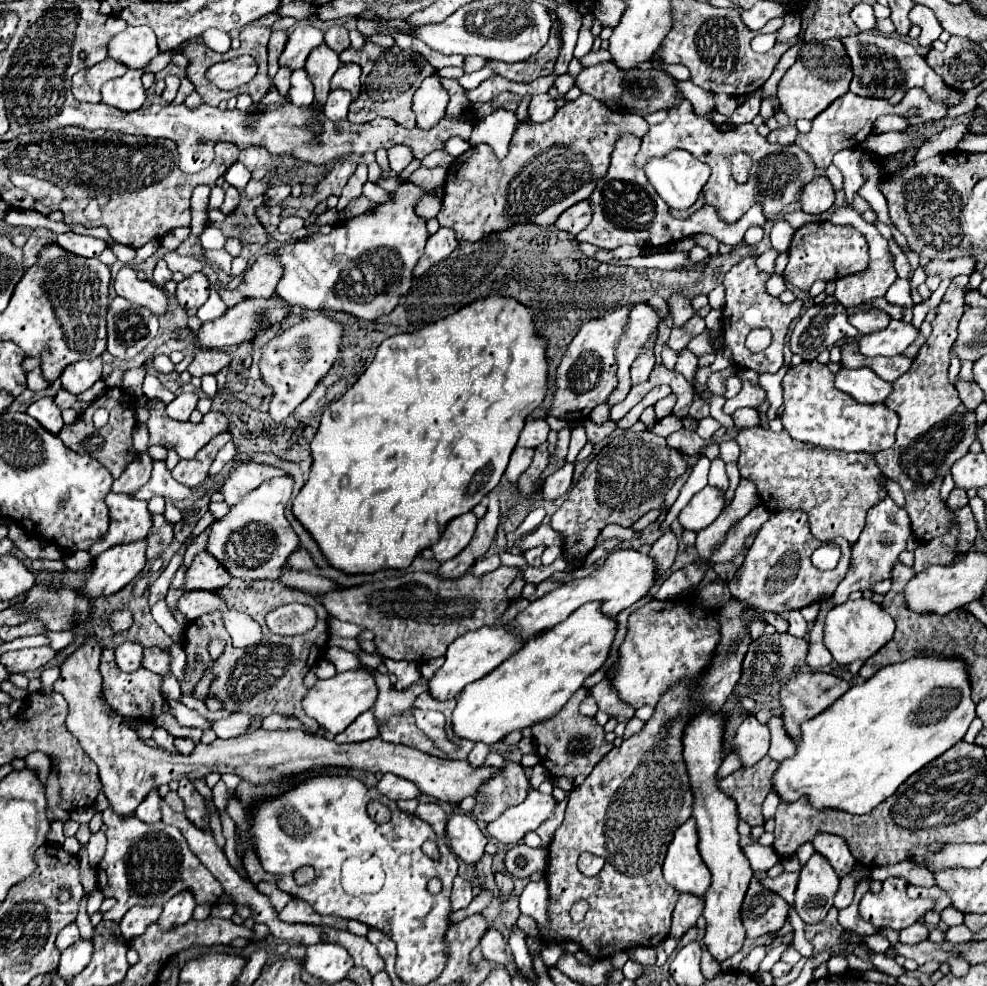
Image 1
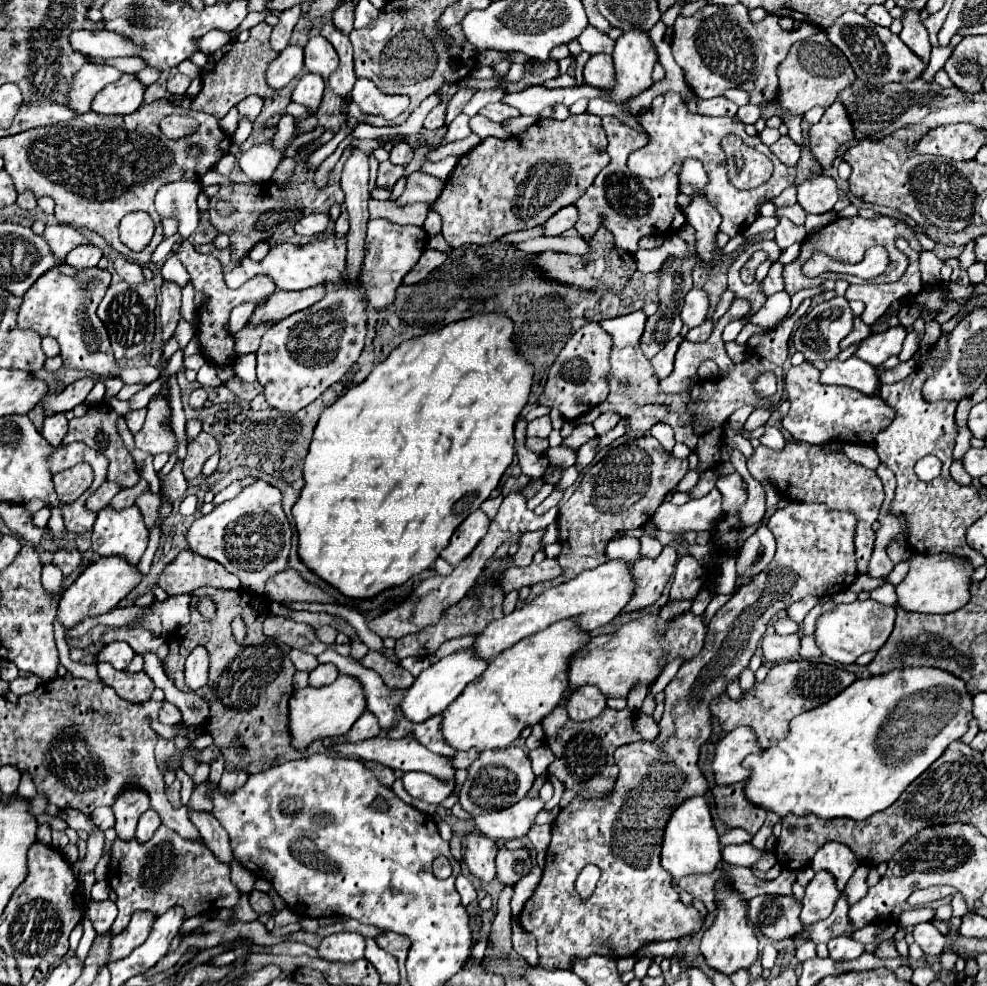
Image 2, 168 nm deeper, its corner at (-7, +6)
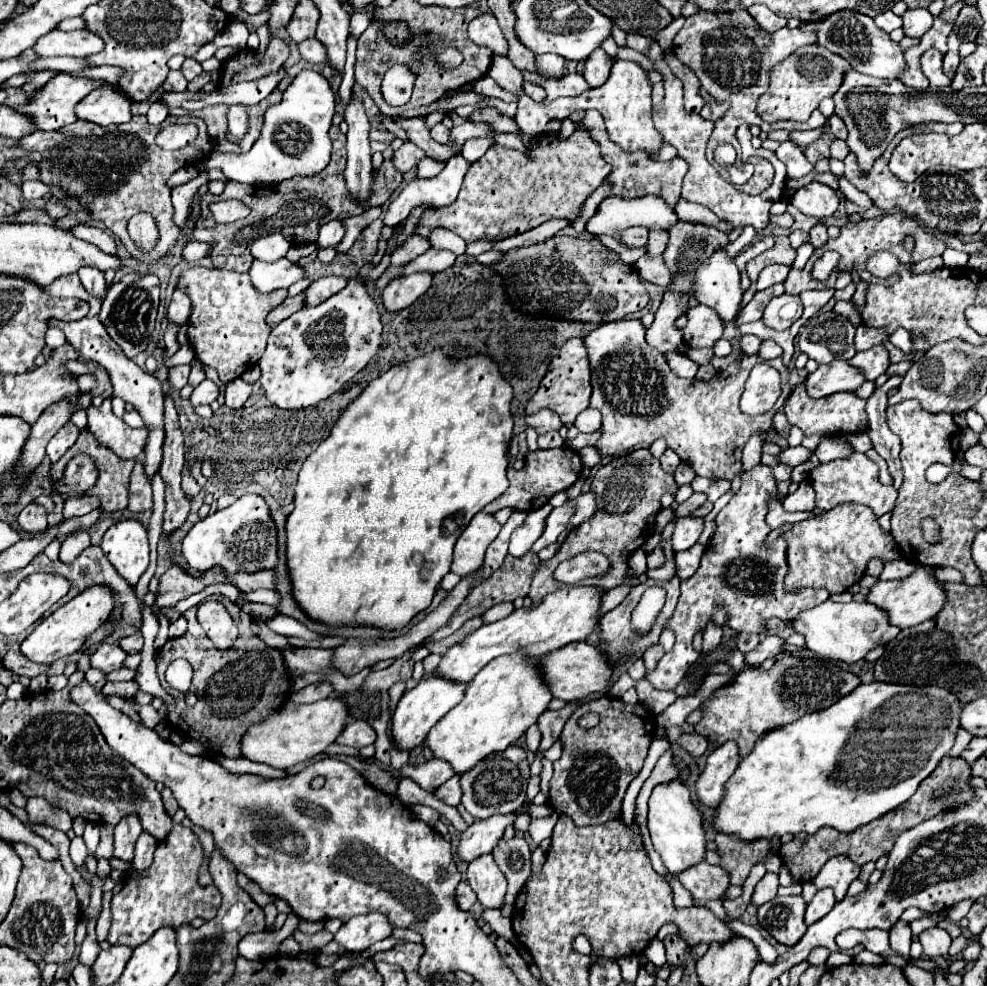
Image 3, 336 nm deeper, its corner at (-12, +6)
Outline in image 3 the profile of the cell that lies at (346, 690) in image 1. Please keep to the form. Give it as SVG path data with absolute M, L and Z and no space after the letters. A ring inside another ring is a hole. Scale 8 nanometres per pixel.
M324 698L314 704L288 704L286 708L274 712L264 722L258 722L246 730L240 744L240 754L246 760L268 764L272 768L288 770L298 762L306 762L316 754L324 752L346 726L346 706L338 698Z

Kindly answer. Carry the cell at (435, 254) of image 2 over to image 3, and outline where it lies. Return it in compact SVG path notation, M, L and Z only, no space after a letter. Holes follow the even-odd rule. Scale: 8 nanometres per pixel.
M408 274L392 280L382 292L384 308L388 312L402 312L404 308L412 306L420 296L424 296L430 284L432 284L430 274Z

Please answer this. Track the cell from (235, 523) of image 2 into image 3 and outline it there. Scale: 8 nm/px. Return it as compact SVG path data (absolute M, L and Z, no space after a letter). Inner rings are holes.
M244 494L232 506L218 510L194 524L194 528L182 540L182 556L190 568L198 572L206 572L214 566L220 566L226 572L258 572L274 568L278 562L276 528L264 498L256 494Z

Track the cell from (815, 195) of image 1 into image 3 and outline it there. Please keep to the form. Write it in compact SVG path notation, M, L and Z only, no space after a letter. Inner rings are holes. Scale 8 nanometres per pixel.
M810 182L804 188L800 188L792 198L790 204L796 206L802 214L812 216L812 214L828 214L832 216L838 208L838 194L820 182Z

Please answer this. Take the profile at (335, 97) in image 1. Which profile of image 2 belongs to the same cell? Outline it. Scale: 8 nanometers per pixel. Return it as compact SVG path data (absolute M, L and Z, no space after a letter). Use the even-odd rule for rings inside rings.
M327 22L321 28L321 36L325 36L335 46L335 50L339 54L339 70L335 74L331 74L329 86L331 86L331 90L337 96L347 100L351 90L353 90L353 86L355 86L355 82L357 82L357 76L355 76L355 70L353 70L353 48L351 48L351 42L331 22Z

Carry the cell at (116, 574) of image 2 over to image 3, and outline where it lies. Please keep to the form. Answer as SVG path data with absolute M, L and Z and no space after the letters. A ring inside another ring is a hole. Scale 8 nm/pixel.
M92 586L90 590L72 598L68 604L60 606L44 622L40 622L30 632L30 636L24 638L24 642L20 644L20 652L30 662L36 662L36 664L52 664L64 656L70 656L82 648L84 638L88 634L92 634L108 620L112 608L114 608L114 596L110 594L110 590L106 590L106 586Z

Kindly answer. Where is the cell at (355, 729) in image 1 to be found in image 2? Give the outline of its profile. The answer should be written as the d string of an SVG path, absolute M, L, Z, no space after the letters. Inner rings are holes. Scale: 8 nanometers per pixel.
M363 712L363 716L351 726L351 730L345 734L345 740L347 742L361 742L361 740L367 740L367 738L375 738L381 734L381 728L379 728L379 722L377 718L373 716L373 712Z

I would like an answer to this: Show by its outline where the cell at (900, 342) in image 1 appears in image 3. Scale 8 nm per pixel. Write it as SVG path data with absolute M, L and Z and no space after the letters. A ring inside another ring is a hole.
M878 344L866 352L856 352L854 358L848 360L850 366L858 368L866 380L876 380L880 374L886 372L890 358L888 358L888 350L884 348L884 344Z

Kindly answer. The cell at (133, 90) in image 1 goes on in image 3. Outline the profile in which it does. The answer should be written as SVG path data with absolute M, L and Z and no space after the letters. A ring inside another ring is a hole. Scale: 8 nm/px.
M96 88L76 104L74 112L76 118L82 118L86 122L110 126L128 122L132 118L130 108L132 100L126 94L114 92L112 88Z

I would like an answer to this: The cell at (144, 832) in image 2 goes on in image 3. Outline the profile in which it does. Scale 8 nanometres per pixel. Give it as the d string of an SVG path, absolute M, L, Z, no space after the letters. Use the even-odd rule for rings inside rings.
M140 834L138 842L136 842L136 856L132 860L132 868L136 872L144 872L150 862L152 862L152 856L154 856L154 850L156 850L156 838L154 836L148 836L148 834Z

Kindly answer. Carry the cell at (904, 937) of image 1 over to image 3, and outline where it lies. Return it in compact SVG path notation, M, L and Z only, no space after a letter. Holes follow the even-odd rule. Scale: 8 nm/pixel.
M930 928L920 934L920 944L924 946L924 952L928 956L946 956L950 942L952 942L950 934L942 928Z

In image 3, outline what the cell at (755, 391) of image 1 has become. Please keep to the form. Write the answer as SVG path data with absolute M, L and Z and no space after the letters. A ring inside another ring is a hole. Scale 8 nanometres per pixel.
M620 320L602 324L584 338L592 374L592 398L590 406L602 412L602 436L594 444L602 458L622 456L630 450L648 448L654 440L664 438L666 448L674 450L680 460L688 460L698 476L734 480L742 472L742 448L750 436L762 432L762 442L774 442L770 438L772 418L789 398L792 390L808 376L803 369L789 370L781 357L770 360L781 374L782 393L770 412L760 416L748 416L740 410L738 402L744 390L744 382L754 364L762 362L758 354L740 354L726 370L720 370L712 380L684 380L672 374L664 356L652 350L644 340L646 328L640 320Z

